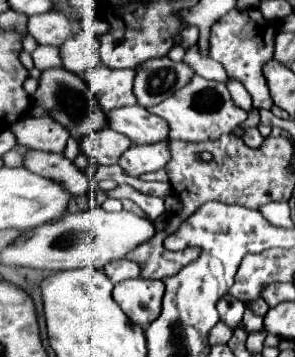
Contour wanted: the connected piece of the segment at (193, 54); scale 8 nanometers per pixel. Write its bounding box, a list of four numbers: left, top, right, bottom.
[185,46,229,84]

